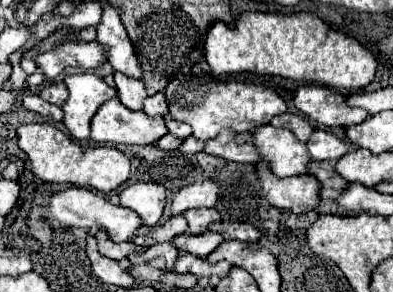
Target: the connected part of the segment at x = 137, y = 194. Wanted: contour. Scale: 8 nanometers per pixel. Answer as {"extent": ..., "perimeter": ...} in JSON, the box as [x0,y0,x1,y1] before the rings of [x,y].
{"extent":[119,183,165,225],"perimeter":[[[135,183],[119,193],[119,205],[135,211],[143,225],[157,225],[165,207],[165,187],[157,183]]]}

